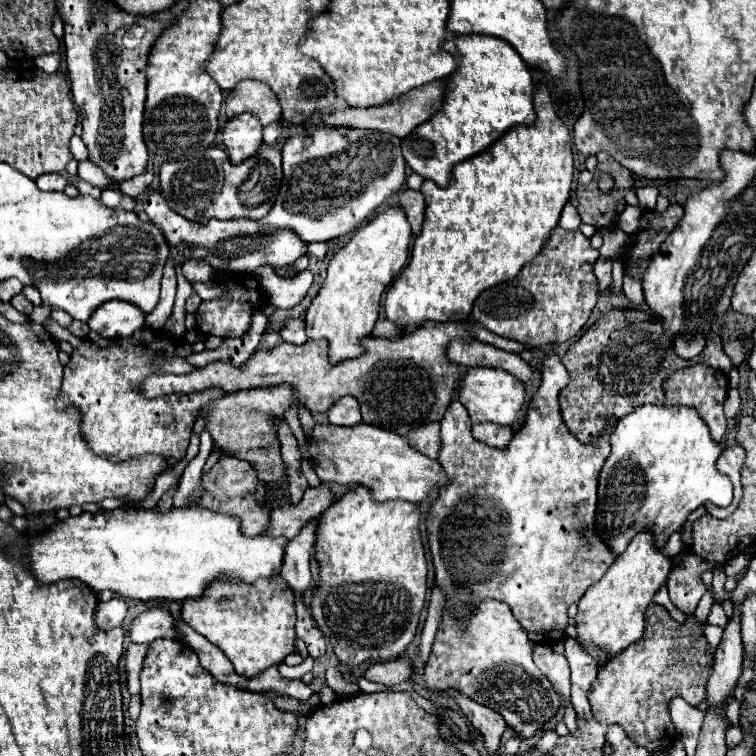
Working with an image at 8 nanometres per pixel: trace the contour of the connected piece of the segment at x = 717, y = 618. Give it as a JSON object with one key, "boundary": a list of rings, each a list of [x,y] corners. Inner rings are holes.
{"boundary":[[[715,602],[709,616],[707,616],[709,624],[717,624],[717,626],[725,626],[727,624],[727,614],[723,610],[723,602]]]}

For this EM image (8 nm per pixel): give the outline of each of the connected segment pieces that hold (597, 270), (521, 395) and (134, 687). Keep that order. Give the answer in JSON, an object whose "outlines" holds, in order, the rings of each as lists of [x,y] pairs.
{"outlines":[[[[600,256],[595,262],[594,274],[599,282],[599,290],[611,288],[611,259]]],[[[469,368],[459,390],[459,402],[465,404],[473,424],[487,420],[499,426],[511,426],[513,430],[519,430],[525,422],[525,398],[525,386],[499,368]]],[[[129,644],[127,650],[127,674],[129,674],[129,692],[139,692],[139,674],[143,670],[143,660],[147,656],[147,644]]]]}

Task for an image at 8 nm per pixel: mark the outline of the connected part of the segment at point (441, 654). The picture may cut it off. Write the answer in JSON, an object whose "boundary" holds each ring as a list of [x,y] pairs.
{"boundary":[[[481,600],[465,630],[459,630],[451,612],[445,614],[421,680],[437,690],[457,688],[461,694],[499,712],[519,738],[533,738],[559,712],[559,694],[535,666],[533,648],[535,642],[529,640],[507,604]]]}

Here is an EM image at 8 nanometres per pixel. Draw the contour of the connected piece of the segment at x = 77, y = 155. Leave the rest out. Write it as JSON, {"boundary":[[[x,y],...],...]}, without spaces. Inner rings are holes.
{"boundary":[[[73,136],[71,138],[71,154],[73,154],[73,158],[77,160],[77,162],[83,162],[83,160],[89,160],[89,152],[87,152],[87,148],[85,148],[85,144],[83,144],[83,140],[79,138],[79,136]]]}

